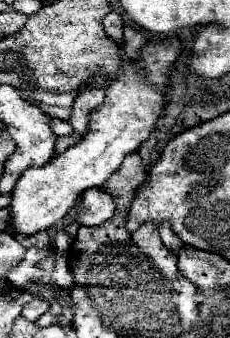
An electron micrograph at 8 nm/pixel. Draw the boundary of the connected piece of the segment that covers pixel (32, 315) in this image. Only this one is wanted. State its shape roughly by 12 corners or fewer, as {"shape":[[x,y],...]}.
{"shape":[[41,298],[33,300],[23,308],[21,316],[37,320],[47,312],[49,304]]}

